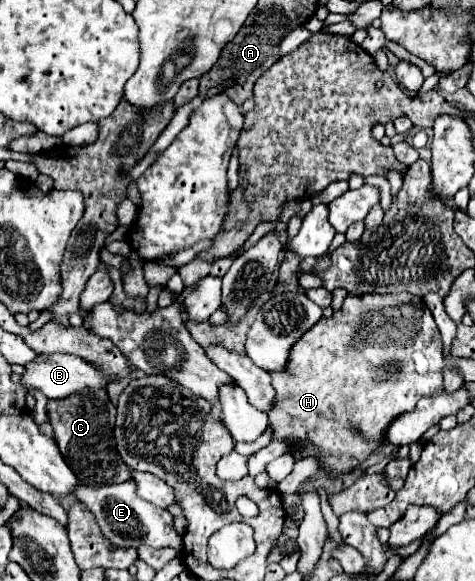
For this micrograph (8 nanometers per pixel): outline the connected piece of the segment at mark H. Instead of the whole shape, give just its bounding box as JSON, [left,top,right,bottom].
[270,294,444,472]

